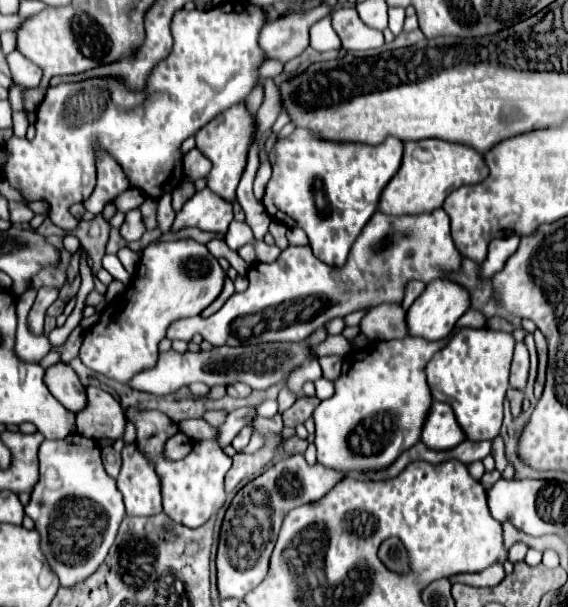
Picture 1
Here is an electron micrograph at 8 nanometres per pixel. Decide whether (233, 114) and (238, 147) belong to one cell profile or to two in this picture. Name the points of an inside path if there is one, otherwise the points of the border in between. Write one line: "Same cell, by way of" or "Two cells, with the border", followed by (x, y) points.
Same cell, by way of (240, 146)

